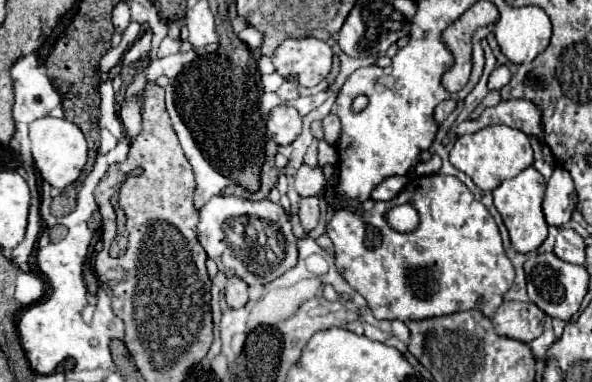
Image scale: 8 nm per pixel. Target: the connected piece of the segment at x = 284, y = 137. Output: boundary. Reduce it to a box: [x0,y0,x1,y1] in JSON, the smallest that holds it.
[267,104,301,144]

